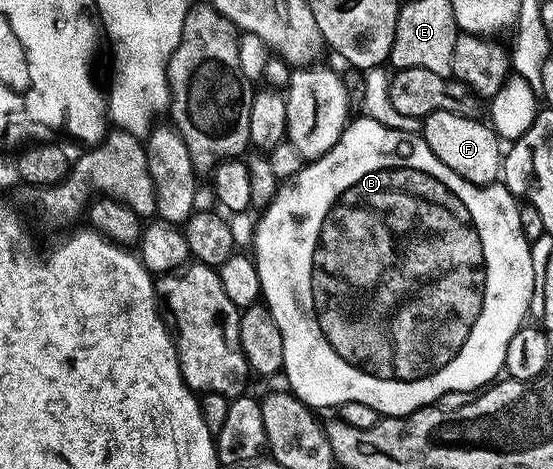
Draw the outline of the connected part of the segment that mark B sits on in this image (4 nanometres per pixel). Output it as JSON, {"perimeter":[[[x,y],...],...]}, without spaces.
{"perimeter":[[[367,116],[359,117],[353,117],[349,121],[338,140],[338,144],[334,144],[334,148],[330,148],[330,152],[326,152],[321,158],[304,164],[292,178],[277,186],[272,202],[262,210],[259,215],[261,218],[256,222],[256,231],[252,234],[253,251],[251,250],[251,253],[254,255],[254,261],[258,268],[258,280],[260,281],[263,305],[267,306],[269,312],[274,316],[274,324],[278,324],[278,332],[282,334],[282,356],[284,357],[282,374],[283,377],[288,377],[287,389],[309,408],[317,408],[316,406],[339,408],[347,402],[357,402],[358,404],[370,404],[370,408],[374,408],[377,415],[397,418],[403,414],[421,410],[424,406],[439,403],[441,401],[439,398],[443,394],[465,393],[464,395],[467,395],[469,392],[483,391],[485,387],[495,383],[501,377],[504,370],[504,361],[506,360],[506,344],[510,344],[514,332],[518,332],[520,327],[525,325],[527,318],[524,317],[527,316],[528,310],[530,311],[532,306],[532,293],[534,292],[534,264],[530,264],[532,247],[523,235],[520,224],[520,206],[514,195],[508,191],[507,186],[503,184],[493,184],[491,186],[470,184],[466,180],[462,180],[462,176],[458,176],[458,172],[450,172],[450,168],[446,168],[446,164],[442,164],[442,160],[438,160],[438,156],[434,156],[434,152],[430,152],[430,144],[426,144],[426,140],[419,133],[411,134],[408,131],[395,130]]]}

